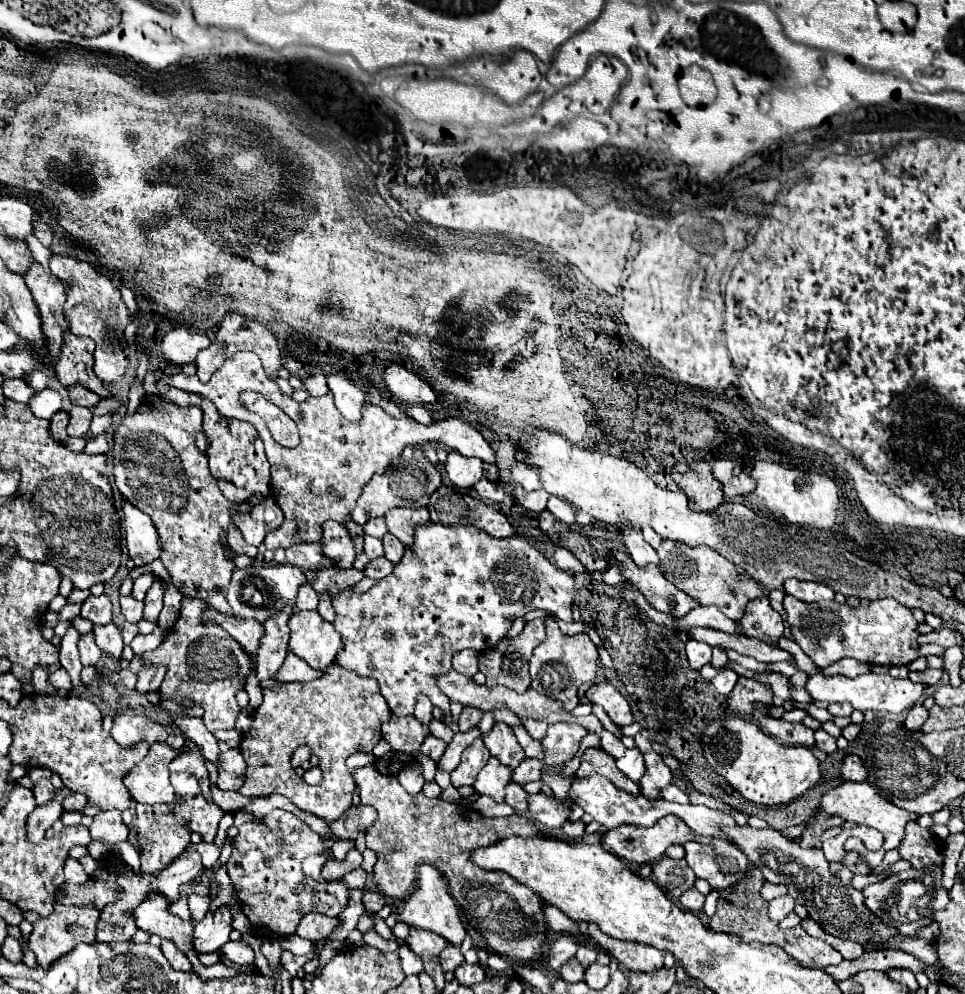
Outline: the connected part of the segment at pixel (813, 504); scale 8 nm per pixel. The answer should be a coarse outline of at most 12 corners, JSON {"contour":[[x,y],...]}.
{"contour":[[756,462],[754,506],[834,528],[838,488],[818,472]]}

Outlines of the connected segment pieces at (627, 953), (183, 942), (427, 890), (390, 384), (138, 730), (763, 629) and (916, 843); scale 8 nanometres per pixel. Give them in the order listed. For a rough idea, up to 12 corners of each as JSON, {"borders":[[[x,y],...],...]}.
{"borders":[[[588,924],[592,942],[628,970],[656,972],[660,950],[614,940]],[[152,894],[134,912],[138,928],[172,940],[186,956],[194,924],[170,914]],[[420,864],[398,922],[446,938],[466,936],[448,884]],[[402,364],[384,372],[388,392],[404,404],[432,404],[436,392]],[[116,716],[110,734],[122,748],[166,742],[156,720]],[[766,596],[748,602],[740,626],[748,638],[778,646],[782,618]],[[906,826],[898,852],[912,866],[942,864],[942,848],[930,830]]]}

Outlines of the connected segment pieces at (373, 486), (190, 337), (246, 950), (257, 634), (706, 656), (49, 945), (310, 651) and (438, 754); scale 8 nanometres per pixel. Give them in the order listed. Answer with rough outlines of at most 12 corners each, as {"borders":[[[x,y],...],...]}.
{"borders":[[[408,446],[362,486],[356,524],[392,508],[424,508],[440,470]],[[170,330],[162,354],[172,364],[192,364],[210,346],[206,334]],[[230,940],[222,952],[234,964],[252,964],[254,950]],[[214,608],[206,614],[248,652],[260,650],[264,628],[254,620],[238,620]],[[686,642],[686,656],[694,670],[700,670],[712,658],[712,648]],[[54,904],[30,950],[46,968],[76,944],[96,942],[94,906]],[[318,610],[290,616],[290,650],[328,668],[342,638]],[[428,736],[420,752],[438,762],[444,754],[442,740]]]}

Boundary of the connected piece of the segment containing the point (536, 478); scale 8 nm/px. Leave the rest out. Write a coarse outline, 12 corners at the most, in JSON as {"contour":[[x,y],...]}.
{"contour":[[526,462],[510,468],[514,482],[526,494],[542,488],[540,468]]}

